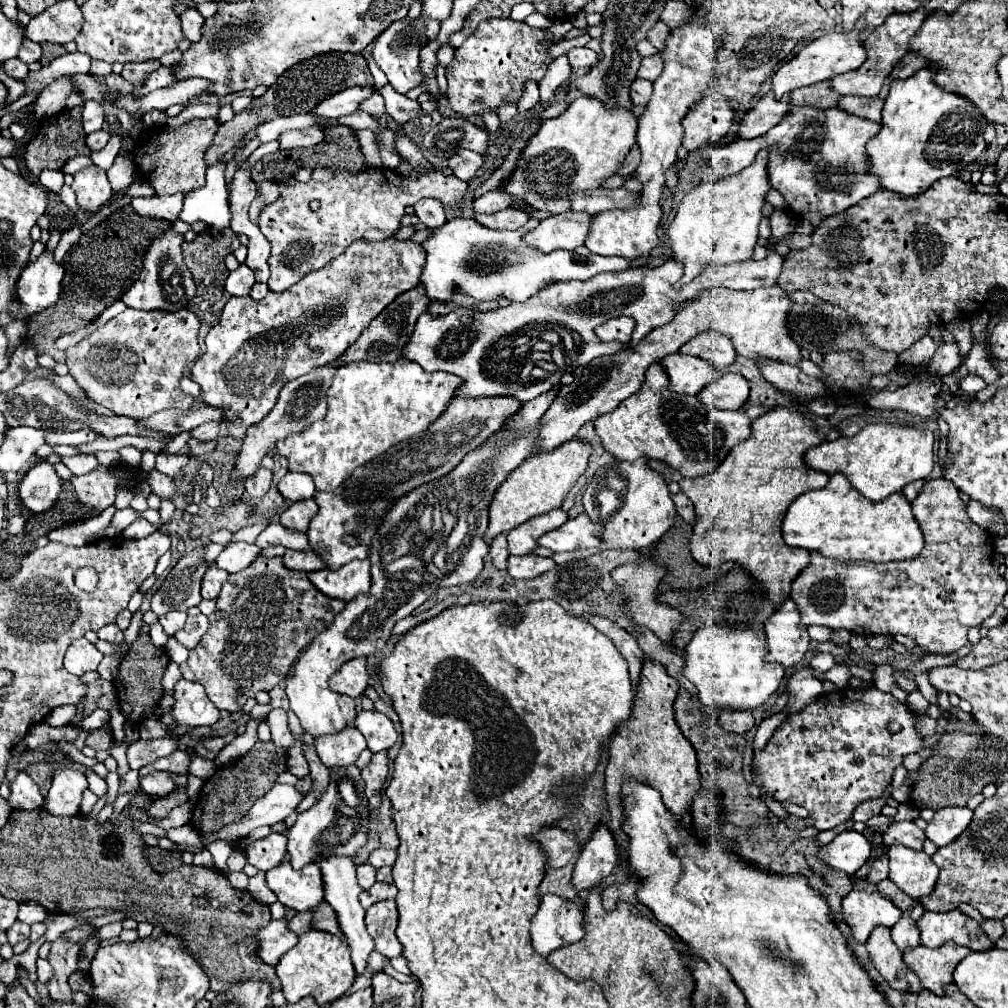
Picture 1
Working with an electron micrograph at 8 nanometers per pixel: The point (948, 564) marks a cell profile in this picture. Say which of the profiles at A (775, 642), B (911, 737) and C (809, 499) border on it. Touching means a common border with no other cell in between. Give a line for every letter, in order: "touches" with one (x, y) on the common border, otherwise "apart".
A: touches (798, 611)
B: apart
C: touches (885, 561)

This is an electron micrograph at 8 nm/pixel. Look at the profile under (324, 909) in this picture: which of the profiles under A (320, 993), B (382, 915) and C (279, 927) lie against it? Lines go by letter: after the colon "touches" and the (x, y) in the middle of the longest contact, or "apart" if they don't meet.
A: touches (327, 931)
B: apart
C: apart

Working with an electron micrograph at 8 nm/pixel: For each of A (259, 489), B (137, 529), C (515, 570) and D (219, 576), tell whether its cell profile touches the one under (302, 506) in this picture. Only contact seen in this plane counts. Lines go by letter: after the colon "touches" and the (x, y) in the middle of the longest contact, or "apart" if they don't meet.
A: apart
B: apart
C: apart
D: apart

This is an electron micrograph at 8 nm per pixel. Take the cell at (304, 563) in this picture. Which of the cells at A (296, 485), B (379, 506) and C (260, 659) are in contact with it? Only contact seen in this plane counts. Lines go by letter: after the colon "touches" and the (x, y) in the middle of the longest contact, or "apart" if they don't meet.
A: apart
B: touches (322, 557)
C: touches (291, 569)

